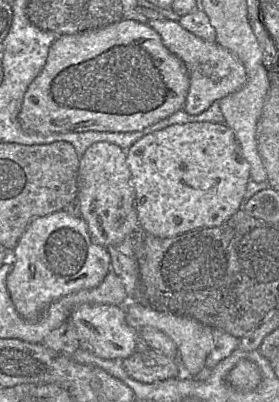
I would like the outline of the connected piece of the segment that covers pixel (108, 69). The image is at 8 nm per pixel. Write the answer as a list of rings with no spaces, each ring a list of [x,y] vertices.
[[[122,19],[119,22],[102,28],[71,34],[61,35],[51,45],[46,64],[41,73],[28,87],[19,113],[19,122],[26,132],[49,135],[53,133],[80,133],[80,132],[136,132],[167,118],[178,110],[183,109],[190,87],[188,70],[183,61],[170,52],[163,44],[159,34],[146,24],[131,19]]]

